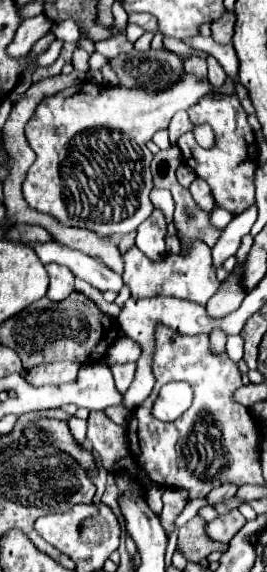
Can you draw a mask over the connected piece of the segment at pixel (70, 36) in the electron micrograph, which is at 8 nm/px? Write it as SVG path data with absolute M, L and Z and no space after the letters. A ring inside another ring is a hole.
M63 21L63 23L59 23L59 25L53 25L51 31L53 31L53 35L55 35L57 39L61 39L63 43L73 43L73 45L77 45L77 47L83 47L83 49L85 49L87 53L91 53L91 55L95 53L95 45L93 45L91 41L79 37L79 25L77 25L75 21Z

